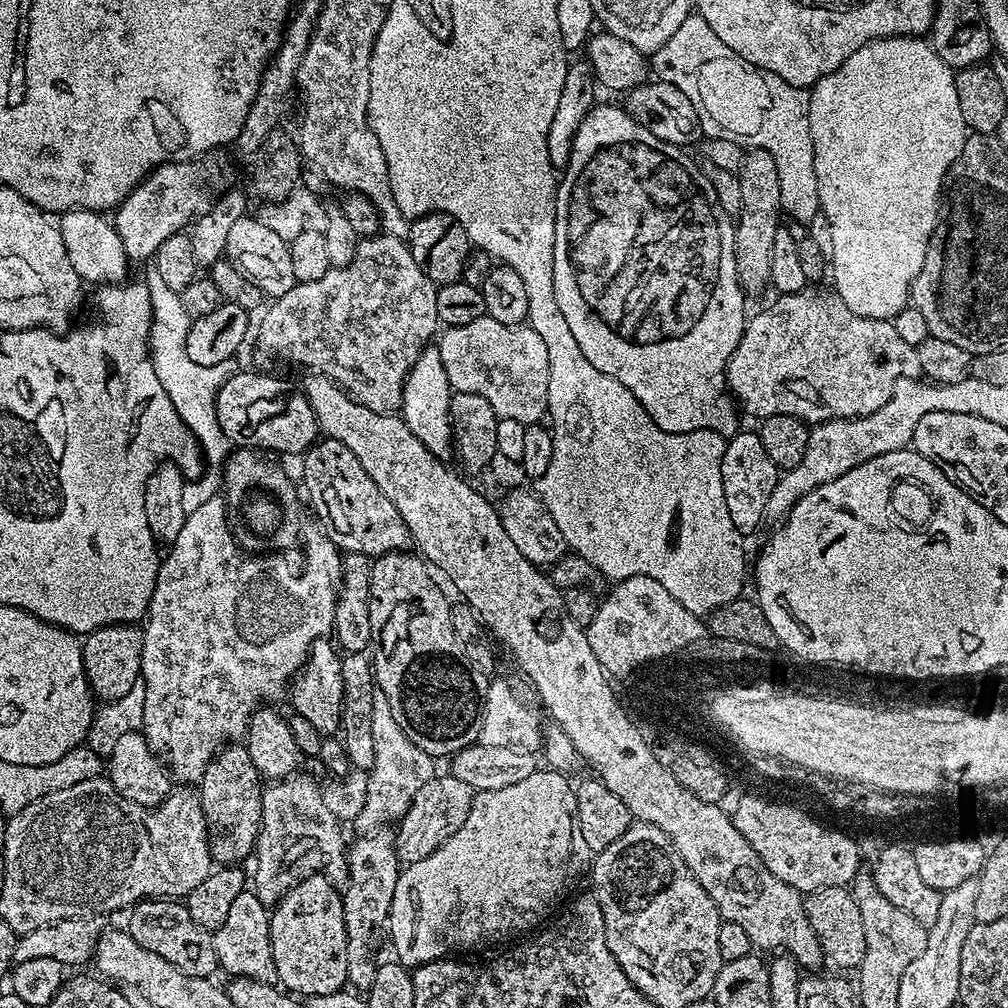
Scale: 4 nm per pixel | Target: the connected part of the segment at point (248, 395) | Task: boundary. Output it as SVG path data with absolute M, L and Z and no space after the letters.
M237 370L218 390L216 409L222 430L236 448L262 448L273 454L285 452L299 457L321 435L320 424L303 391L288 380L275 380L260 372Z

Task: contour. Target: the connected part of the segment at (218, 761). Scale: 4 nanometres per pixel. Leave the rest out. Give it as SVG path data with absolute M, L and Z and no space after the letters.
M233 742L221 748L206 766L198 781L198 795L208 823L208 845L217 865L236 866L253 855L262 822L264 789L260 771L250 762L243 743Z

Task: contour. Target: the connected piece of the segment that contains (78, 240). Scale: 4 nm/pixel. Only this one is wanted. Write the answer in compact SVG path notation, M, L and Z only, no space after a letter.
M71 208L59 217L58 227L70 266L74 266L81 280L89 285L116 286L129 279L128 255L122 246L122 238L116 233L115 223L107 215L91 212L88 208Z

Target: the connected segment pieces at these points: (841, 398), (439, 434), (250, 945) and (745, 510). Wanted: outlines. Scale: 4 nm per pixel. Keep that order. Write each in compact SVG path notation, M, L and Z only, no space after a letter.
M809 286L798 290L794 294L777 295L775 297L776 301L765 312L758 313L753 320L751 317L745 323L742 338L728 363L728 387L743 411L745 408L750 415L756 416L755 418L786 414L812 426L826 420L845 420L855 416L869 416L874 414L874 410L886 406L886 402L892 397L892 391L896 388L898 381L902 379L914 380L921 375L918 354L915 348L910 346L910 342L898 338L898 330L894 330L891 320L875 320L874 318L866 318L862 314L854 314L854 310L850 310L850 306L846 306L846 302L842 302L842 298L836 291L831 287L824 287Z
M429 344L407 374L400 417L410 432L426 446L426 450L441 458L448 458L448 455L451 457L454 452L452 422L449 418L451 393L440 349L437 345Z
M245 890L238 894L230 909L226 922L212 932L214 954L217 965L228 971L229 977L245 976L258 982L273 983L276 980L276 967L270 938L270 908L257 898L255 891Z
M737 431L724 445L722 454L722 494L726 494L726 510L730 510L730 519L734 521L734 526L745 534L751 534L760 523L765 523L766 502L770 502L770 494L774 491L774 486L780 481L781 469L770 460L770 454L766 454L765 447L762 446L762 438L759 431L744 432Z

